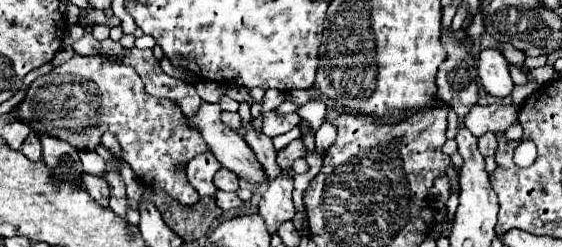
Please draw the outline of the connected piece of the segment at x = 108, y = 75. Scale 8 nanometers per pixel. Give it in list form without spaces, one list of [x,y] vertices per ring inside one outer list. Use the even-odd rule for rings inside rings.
[[[76,54],[50,74],[40,76],[18,106],[18,116],[32,132],[56,136],[74,148],[94,150],[100,144],[102,132],[110,130],[122,146],[124,162],[130,164],[142,184],[162,188],[182,204],[196,204],[200,198],[186,180],[186,174],[176,170],[176,164],[190,162],[194,156],[208,152],[202,134],[186,124],[186,116],[176,102],[150,96],[134,68],[108,56]],[[60,106],[68,112],[64,118],[60,118]]]

